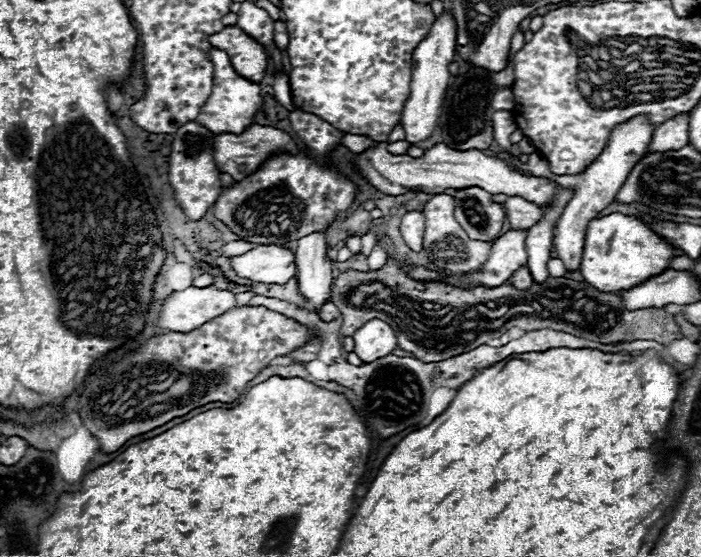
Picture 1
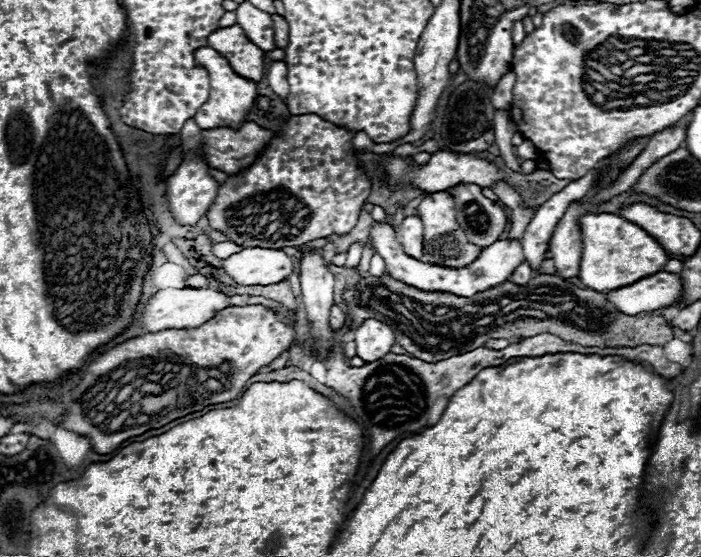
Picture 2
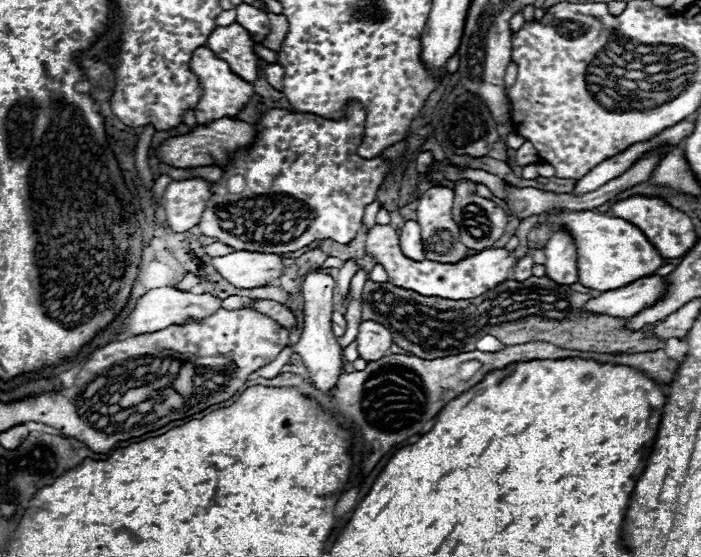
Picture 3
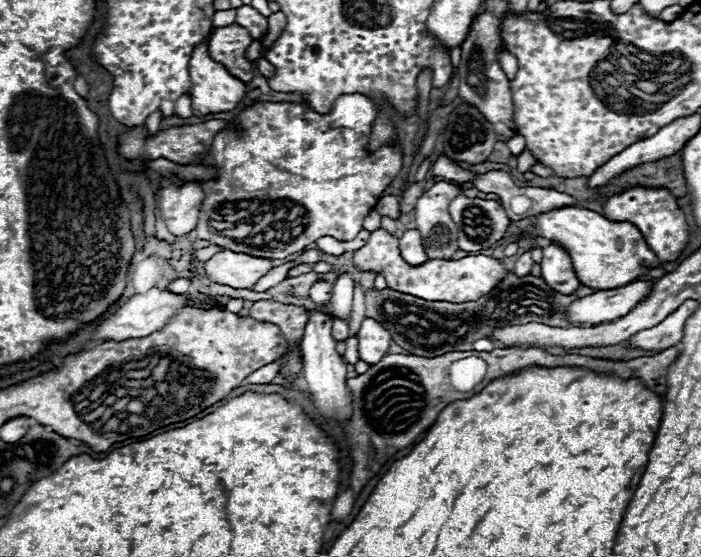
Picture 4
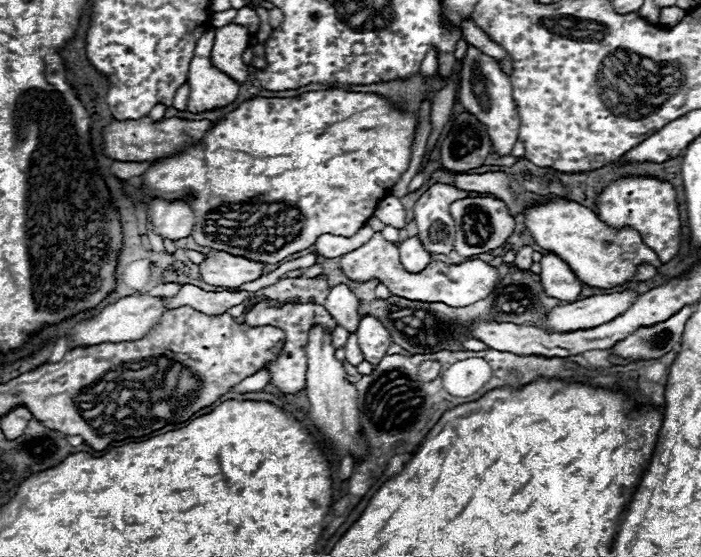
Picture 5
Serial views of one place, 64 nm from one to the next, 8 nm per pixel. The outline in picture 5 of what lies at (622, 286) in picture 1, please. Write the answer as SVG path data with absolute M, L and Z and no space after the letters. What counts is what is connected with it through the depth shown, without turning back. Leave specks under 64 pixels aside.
M554 198L528 206L524 210L524 226L530 230L534 242L542 250L560 256L574 270L580 282L594 288L622 286L636 274L638 266L650 264L658 268L662 264L658 254L642 242L638 232L632 228L612 230L592 210L568 198Z

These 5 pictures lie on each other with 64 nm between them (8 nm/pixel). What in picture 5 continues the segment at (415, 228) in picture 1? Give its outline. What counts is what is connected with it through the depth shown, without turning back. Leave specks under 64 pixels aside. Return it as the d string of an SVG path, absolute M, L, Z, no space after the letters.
M416 236L402 242L398 246L398 250L400 250L400 260L402 260L402 266L404 266L406 272L418 274L432 262L430 254L426 252L426 248L422 246L422 242Z

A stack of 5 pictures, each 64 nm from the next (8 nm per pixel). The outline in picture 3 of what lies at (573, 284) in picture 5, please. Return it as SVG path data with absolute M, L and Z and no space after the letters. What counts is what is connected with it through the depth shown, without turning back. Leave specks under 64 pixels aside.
M554 232L544 246L546 254L546 276L560 286L570 286L578 282L578 268L576 268L576 246L568 232Z

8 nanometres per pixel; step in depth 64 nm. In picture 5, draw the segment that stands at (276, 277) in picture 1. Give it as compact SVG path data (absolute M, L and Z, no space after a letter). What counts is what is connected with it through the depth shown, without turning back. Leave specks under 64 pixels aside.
M208 250L204 262L200 264L200 276L206 284L236 288L244 282L260 278L264 264L254 264L242 256L230 256L228 252Z

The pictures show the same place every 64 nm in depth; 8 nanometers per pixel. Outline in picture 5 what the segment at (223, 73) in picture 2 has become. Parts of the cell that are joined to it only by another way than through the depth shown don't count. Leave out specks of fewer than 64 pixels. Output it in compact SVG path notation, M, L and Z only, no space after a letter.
M208 30L198 38L194 56L190 60L188 112L194 114L228 106L230 102L236 100L240 92L240 84L236 80L228 78L218 68L214 68L210 60L212 46L214 46L214 30Z

